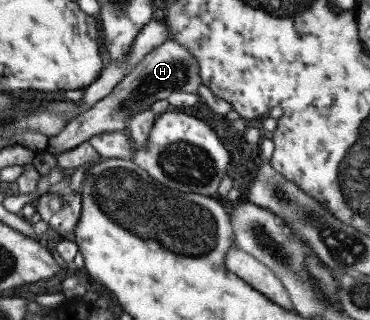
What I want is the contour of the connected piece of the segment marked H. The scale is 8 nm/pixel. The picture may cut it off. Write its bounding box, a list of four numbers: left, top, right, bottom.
[46,37,202,155]

